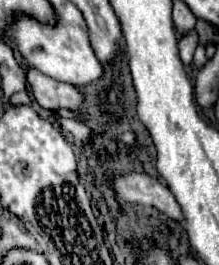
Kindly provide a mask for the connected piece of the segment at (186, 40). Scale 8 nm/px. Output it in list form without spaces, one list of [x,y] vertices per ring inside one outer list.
[[[189,32],[187,36],[179,38],[179,52],[181,52],[181,60],[185,66],[193,62],[195,48],[197,48],[197,32]]]

